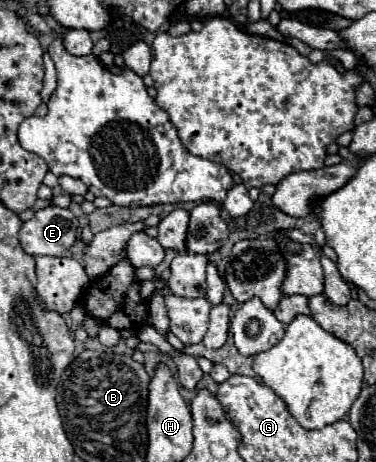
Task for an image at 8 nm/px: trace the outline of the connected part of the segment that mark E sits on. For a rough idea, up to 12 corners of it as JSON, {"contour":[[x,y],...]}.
{"contour":[[50,205],[20,229],[30,255],[64,255],[78,239],[70,209]]}

